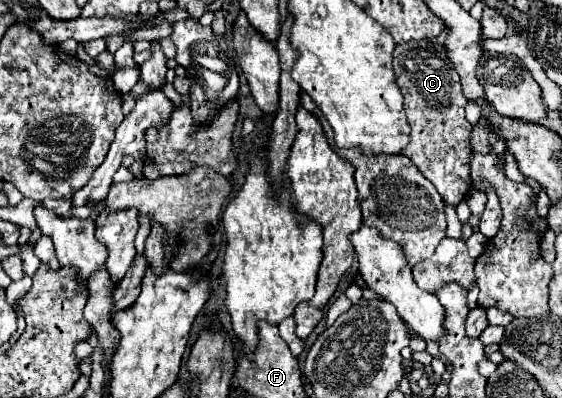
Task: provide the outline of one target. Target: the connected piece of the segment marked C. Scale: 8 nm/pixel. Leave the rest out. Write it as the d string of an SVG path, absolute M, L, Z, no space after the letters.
M408 41L404 45L396 45L394 49L394 73L396 83L404 95L404 109L410 125L410 143L404 149L404 155L424 173L424 177L438 189L444 205L456 207L466 193L470 191L470 133L472 125L466 121L466 97L462 93L460 77L452 67L452 61L444 51L436 51L432 41Z

